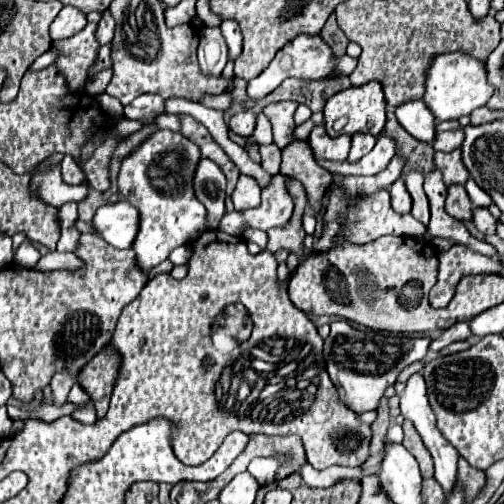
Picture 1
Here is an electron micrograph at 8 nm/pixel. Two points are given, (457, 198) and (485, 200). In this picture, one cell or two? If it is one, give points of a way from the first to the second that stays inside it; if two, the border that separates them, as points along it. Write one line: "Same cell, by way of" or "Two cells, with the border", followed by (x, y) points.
Two cells, with the border (465, 186), (466, 192), (468, 193), (468, 196), (470, 197), (470, 200), (472, 201), (474, 208)

